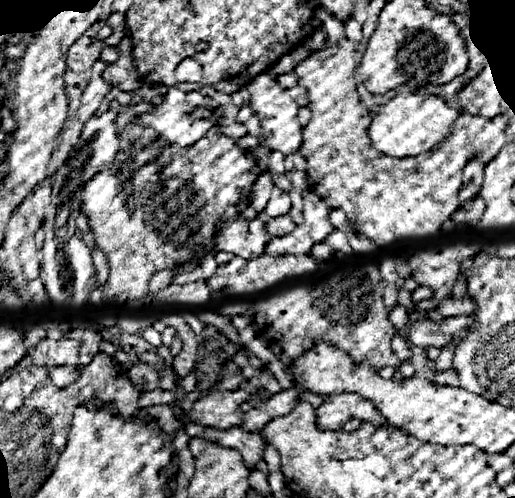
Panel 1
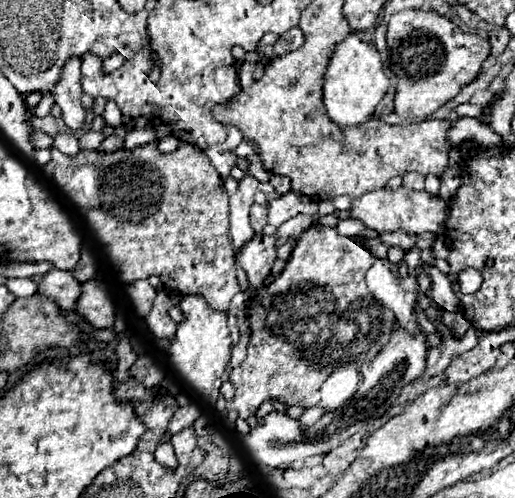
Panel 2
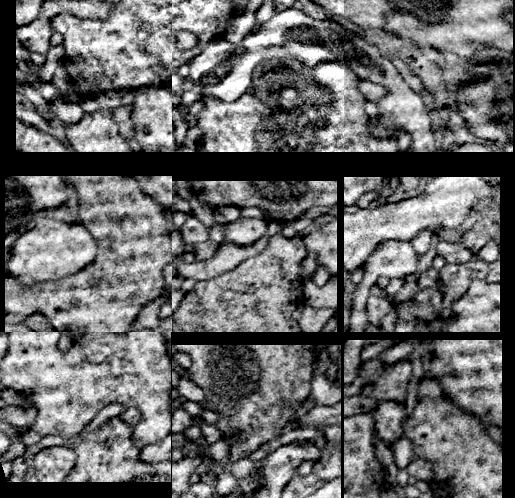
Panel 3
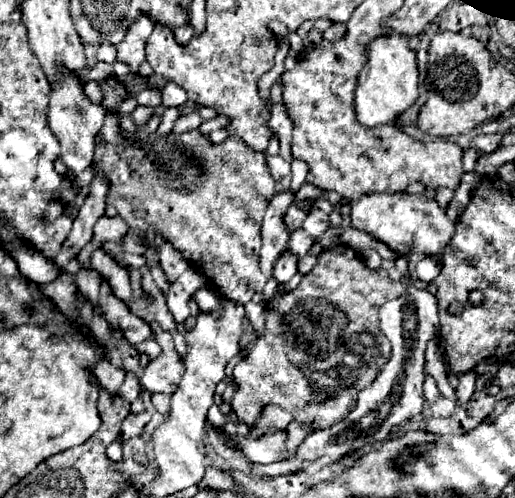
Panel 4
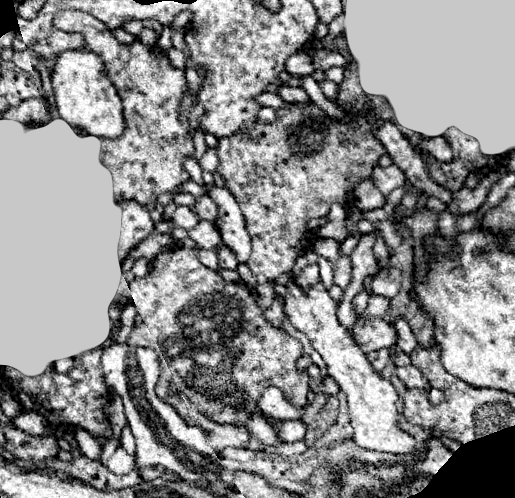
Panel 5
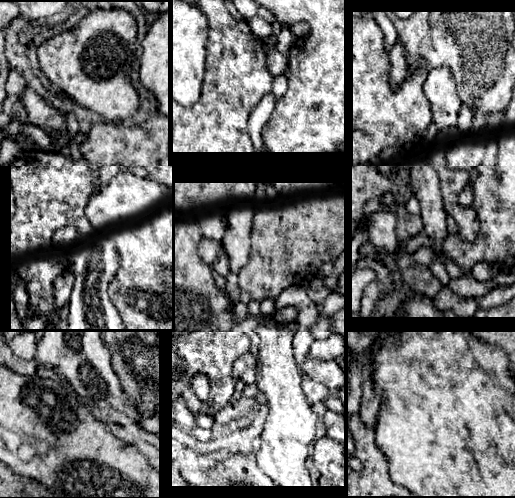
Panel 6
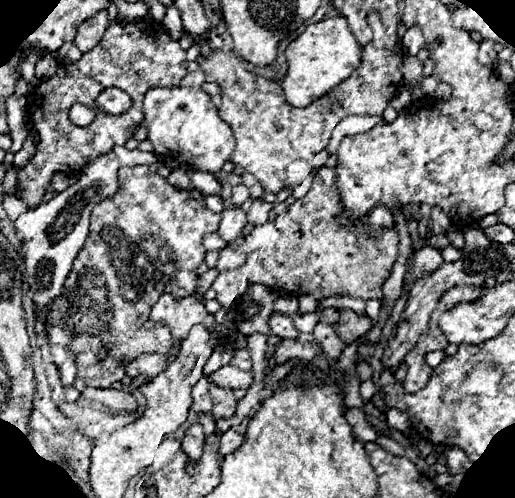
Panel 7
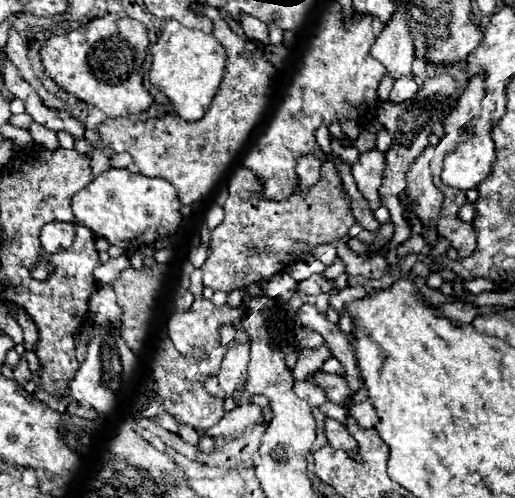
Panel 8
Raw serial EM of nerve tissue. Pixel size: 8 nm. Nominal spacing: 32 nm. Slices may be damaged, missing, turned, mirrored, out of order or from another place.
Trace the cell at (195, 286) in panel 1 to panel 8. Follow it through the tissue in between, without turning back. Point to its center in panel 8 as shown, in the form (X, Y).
(283, 472)

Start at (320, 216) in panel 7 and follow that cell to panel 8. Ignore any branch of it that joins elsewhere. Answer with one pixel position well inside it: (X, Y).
(262, 236)

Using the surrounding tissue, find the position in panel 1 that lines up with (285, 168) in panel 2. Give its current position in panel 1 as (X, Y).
(351, 212)

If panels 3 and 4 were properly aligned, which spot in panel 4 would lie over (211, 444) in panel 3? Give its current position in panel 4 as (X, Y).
(136, 105)

